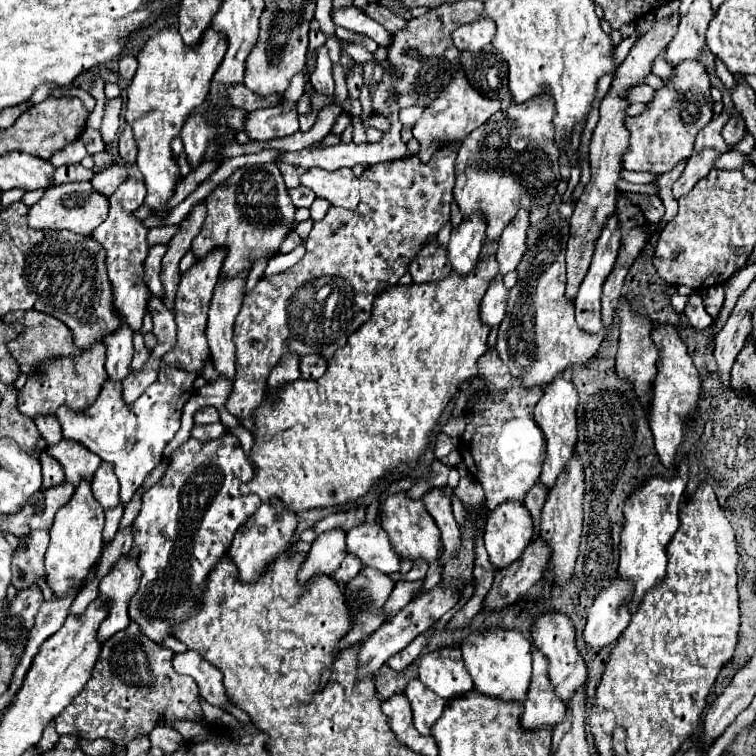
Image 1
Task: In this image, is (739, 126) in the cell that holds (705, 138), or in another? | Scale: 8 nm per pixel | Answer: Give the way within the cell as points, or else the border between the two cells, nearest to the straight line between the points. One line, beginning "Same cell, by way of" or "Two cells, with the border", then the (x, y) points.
Two cells, with the border (732, 116), (729, 119), (729, 122), (723, 127), (722, 130), (723, 139), (730, 146), (732, 146)

